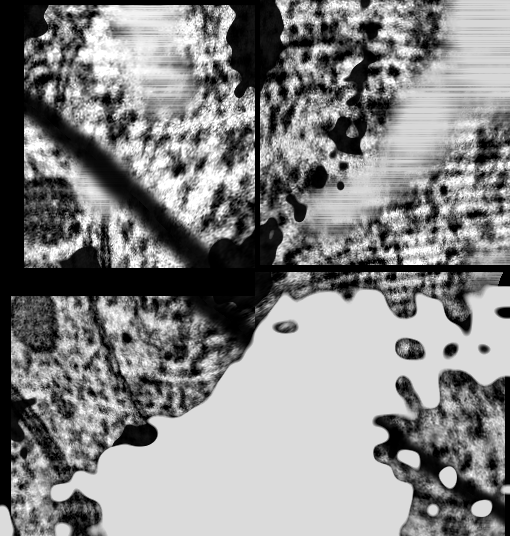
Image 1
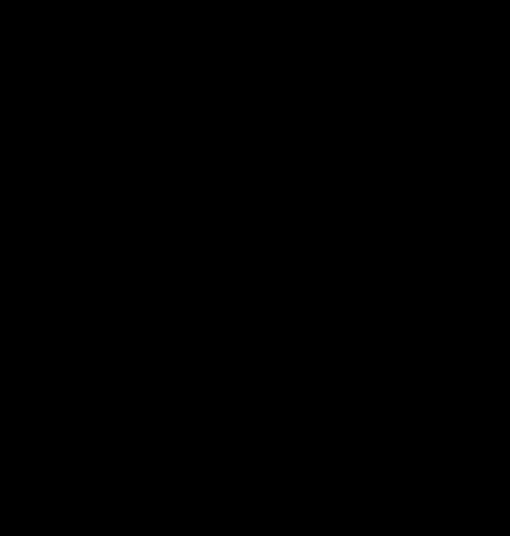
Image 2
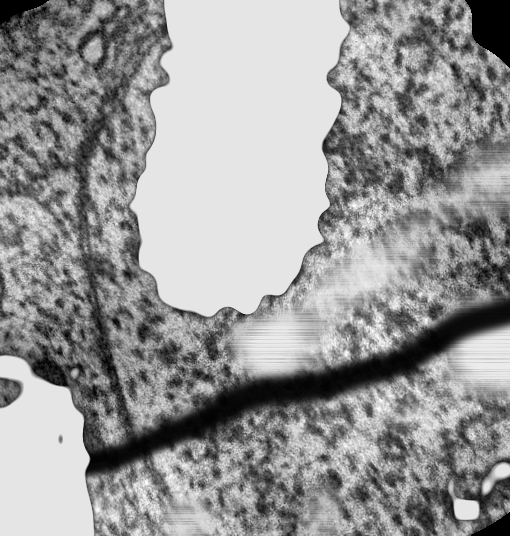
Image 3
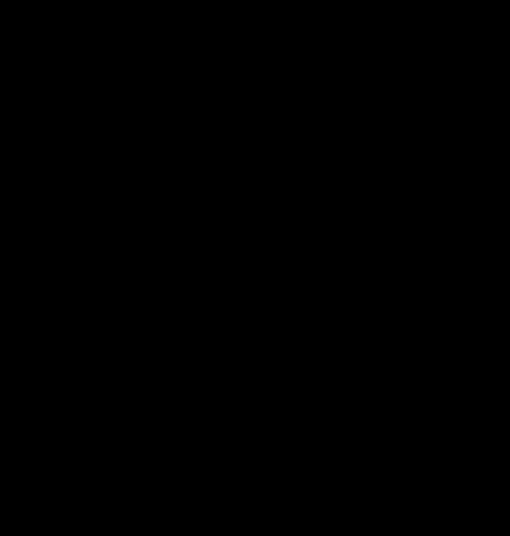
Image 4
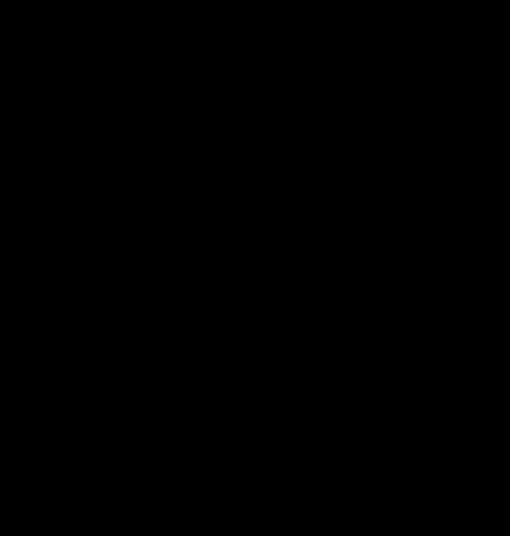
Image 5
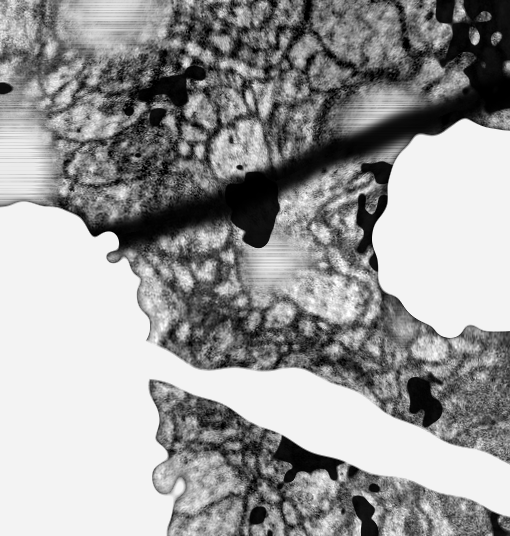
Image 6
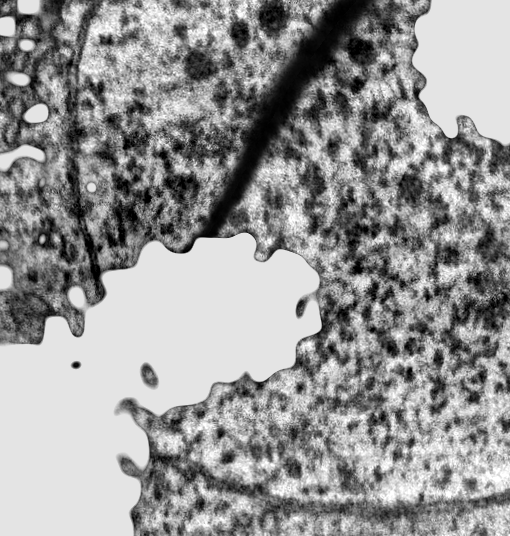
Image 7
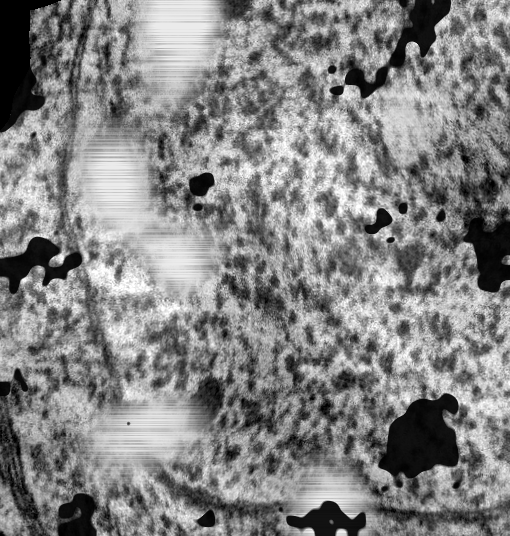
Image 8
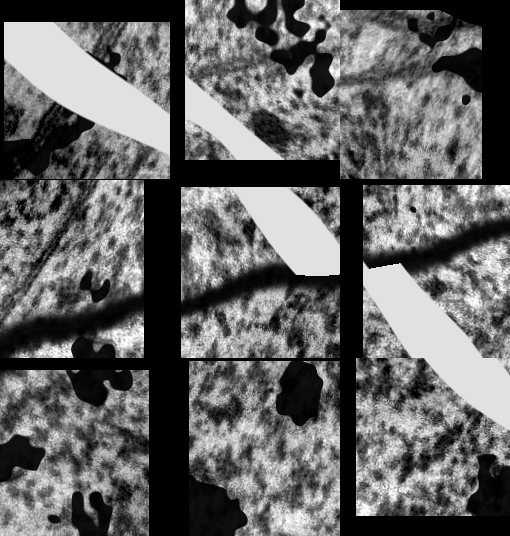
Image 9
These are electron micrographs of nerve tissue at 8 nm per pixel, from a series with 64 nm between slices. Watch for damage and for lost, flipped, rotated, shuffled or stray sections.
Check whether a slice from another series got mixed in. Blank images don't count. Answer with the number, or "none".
6

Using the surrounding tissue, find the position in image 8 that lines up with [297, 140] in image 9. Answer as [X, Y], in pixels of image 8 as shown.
[226, 405]

